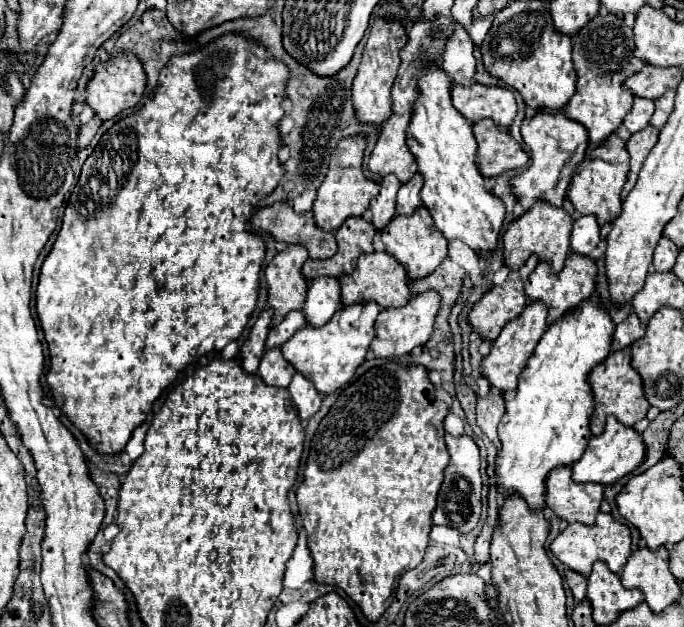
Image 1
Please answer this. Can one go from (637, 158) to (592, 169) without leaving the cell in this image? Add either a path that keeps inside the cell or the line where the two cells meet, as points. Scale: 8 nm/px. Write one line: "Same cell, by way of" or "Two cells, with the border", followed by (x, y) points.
Two cells, with the border (622, 201), (620, 198), (620, 194), (622, 188), (624, 187), (624, 184), (626, 184), (628, 172), (630, 169), (630, 155), (626, 148), (626, 142)

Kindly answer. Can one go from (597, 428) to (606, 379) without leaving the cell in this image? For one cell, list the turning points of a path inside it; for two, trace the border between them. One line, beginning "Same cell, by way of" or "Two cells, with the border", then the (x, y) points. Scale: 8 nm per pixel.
Same cell, by way of (597, 387)

